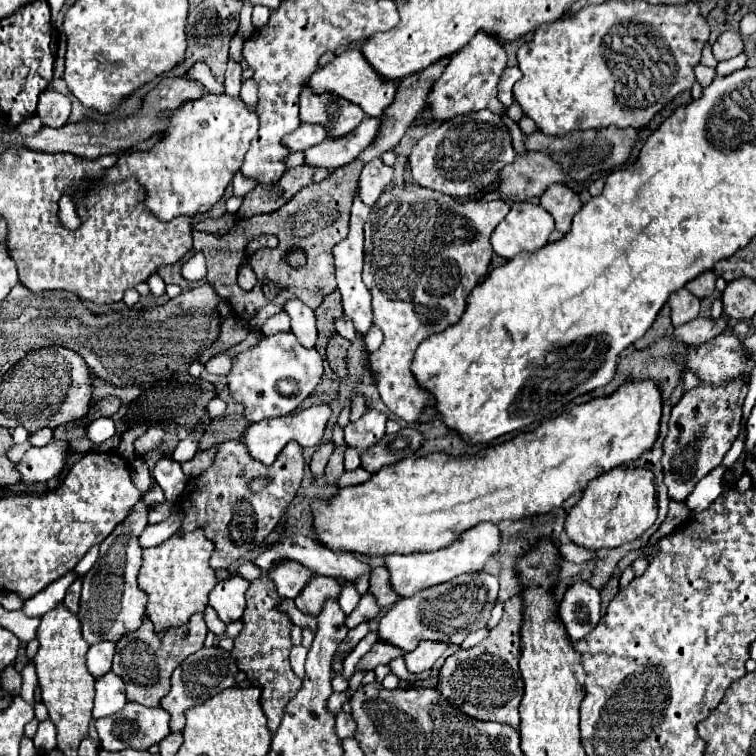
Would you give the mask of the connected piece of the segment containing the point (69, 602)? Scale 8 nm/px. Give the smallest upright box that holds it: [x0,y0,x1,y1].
[64,580,82,614]

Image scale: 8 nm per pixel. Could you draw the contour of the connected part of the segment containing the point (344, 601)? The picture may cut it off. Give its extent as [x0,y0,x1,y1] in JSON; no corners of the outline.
[338,584,360,616]

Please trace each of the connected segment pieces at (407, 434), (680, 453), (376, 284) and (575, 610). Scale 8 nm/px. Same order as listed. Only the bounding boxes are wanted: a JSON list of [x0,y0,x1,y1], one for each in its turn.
[[360,428,424,472],[662,378,748,502],[362,184,508,422],[560,582,600,642]]

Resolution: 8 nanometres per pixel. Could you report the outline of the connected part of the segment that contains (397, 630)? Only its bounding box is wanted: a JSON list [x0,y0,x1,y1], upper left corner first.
[378,572,498,652]

